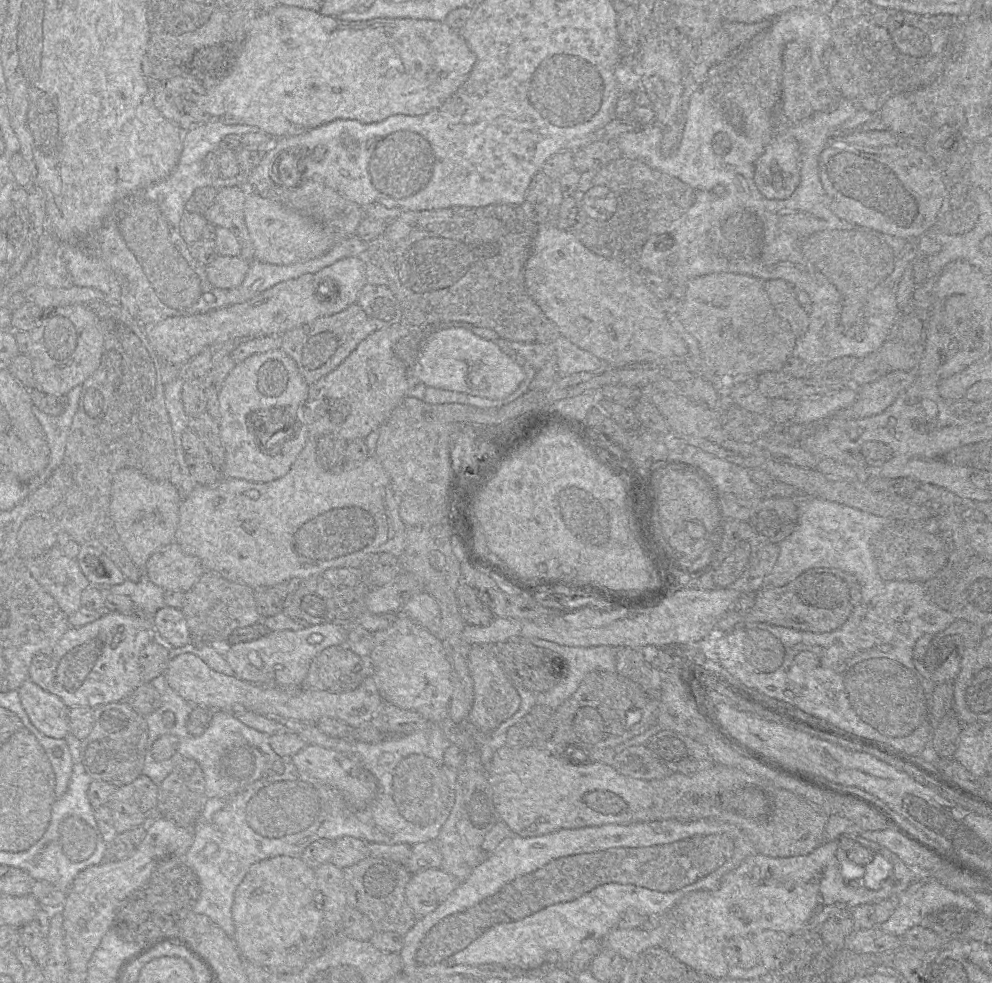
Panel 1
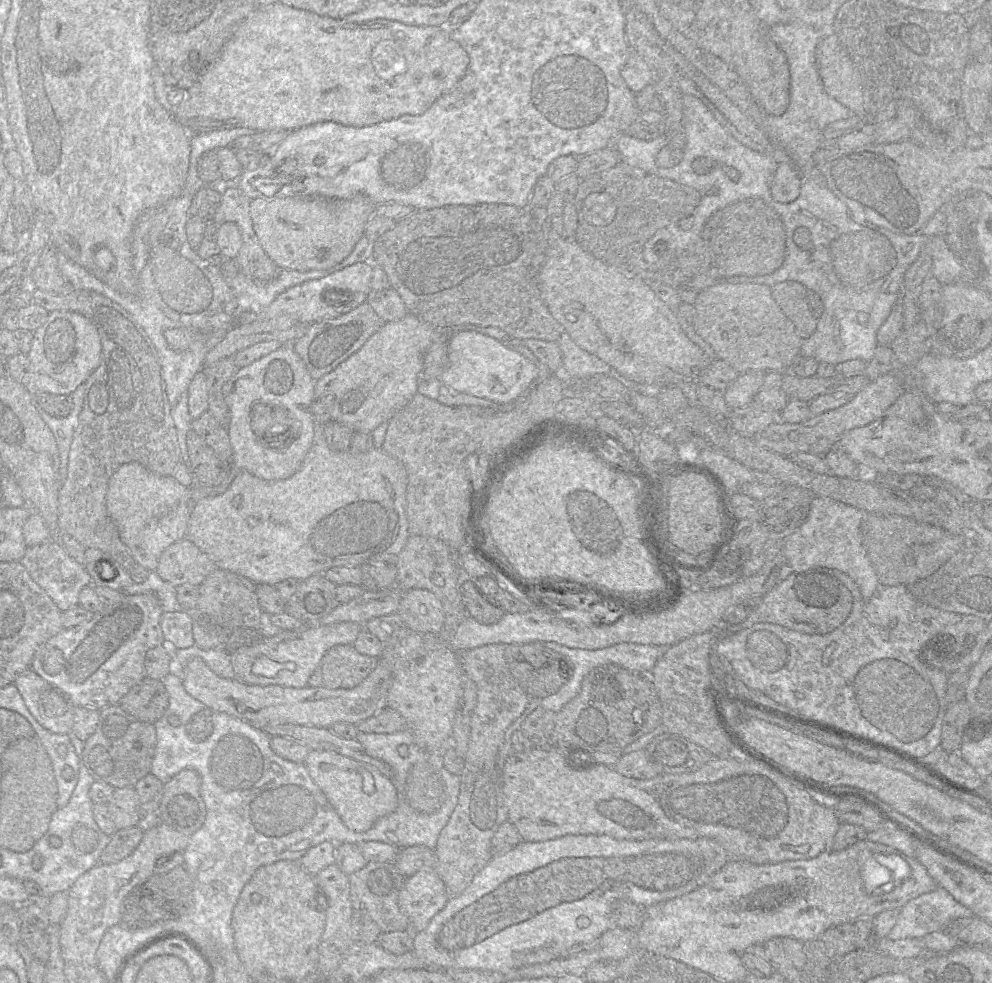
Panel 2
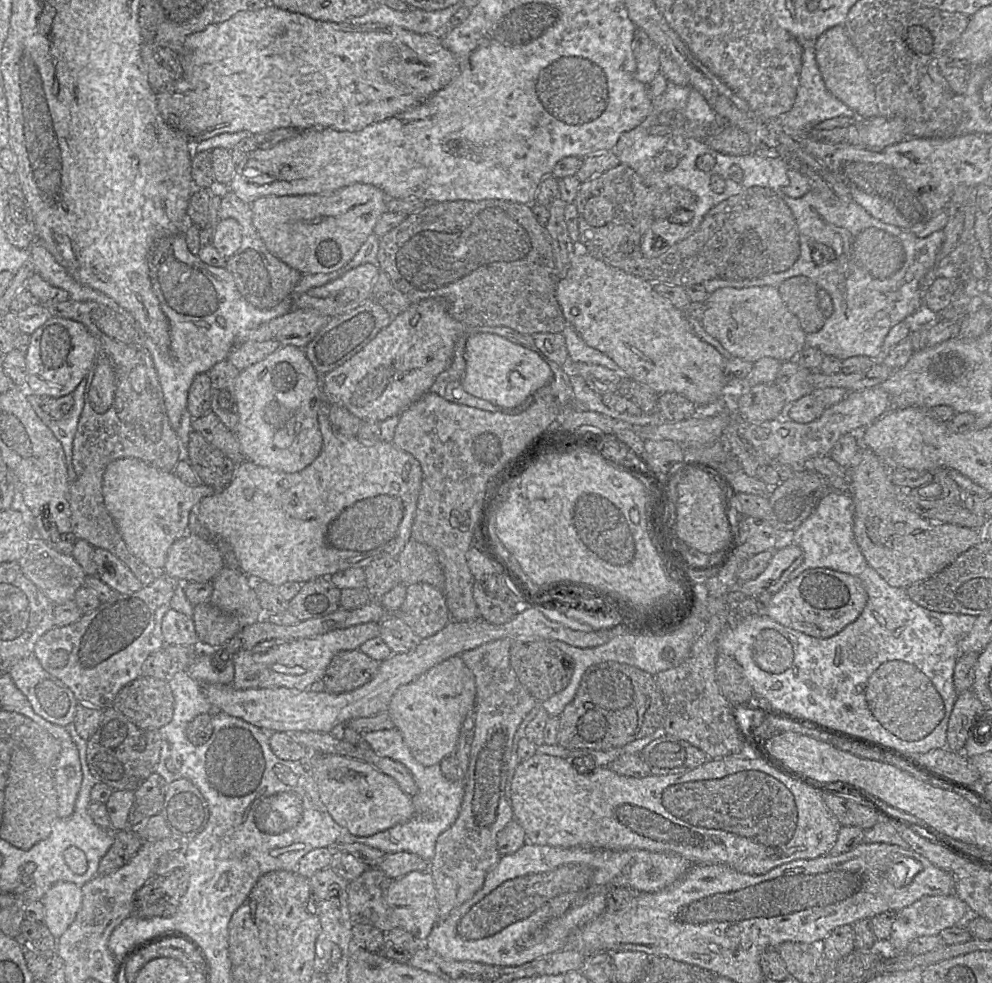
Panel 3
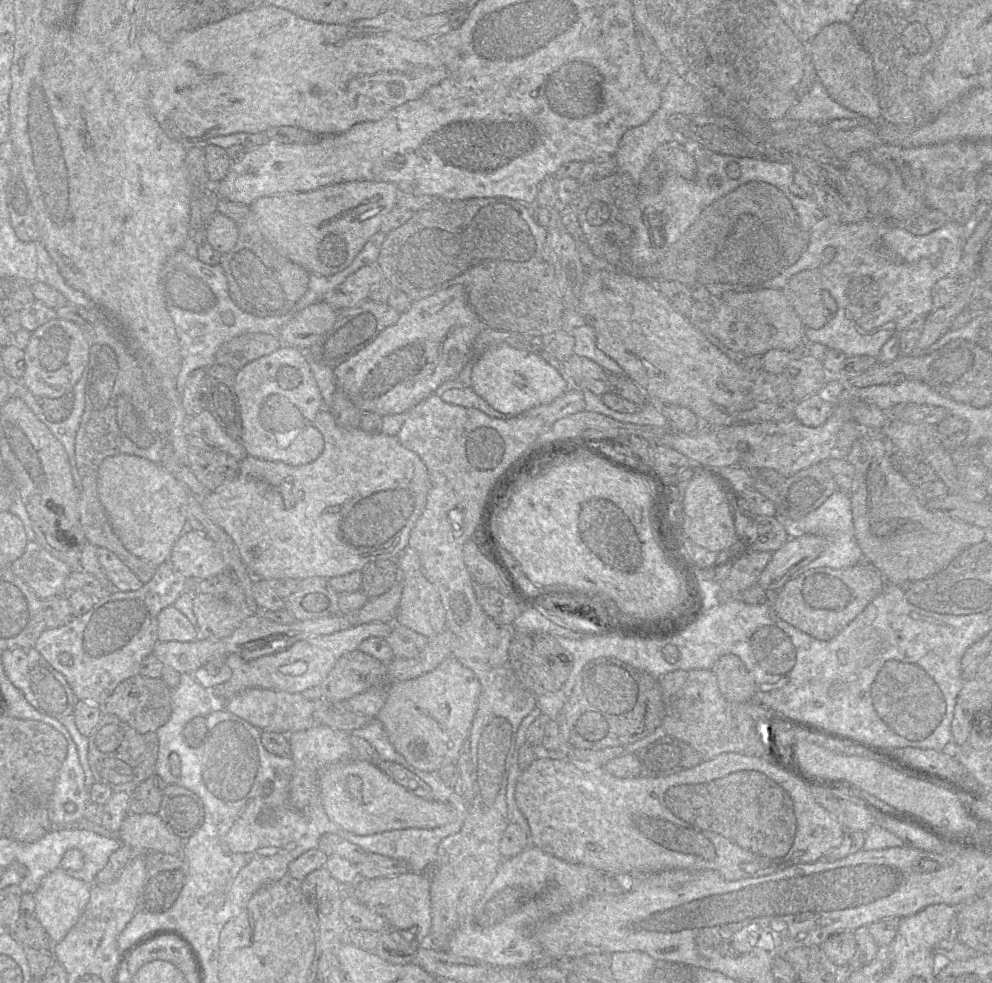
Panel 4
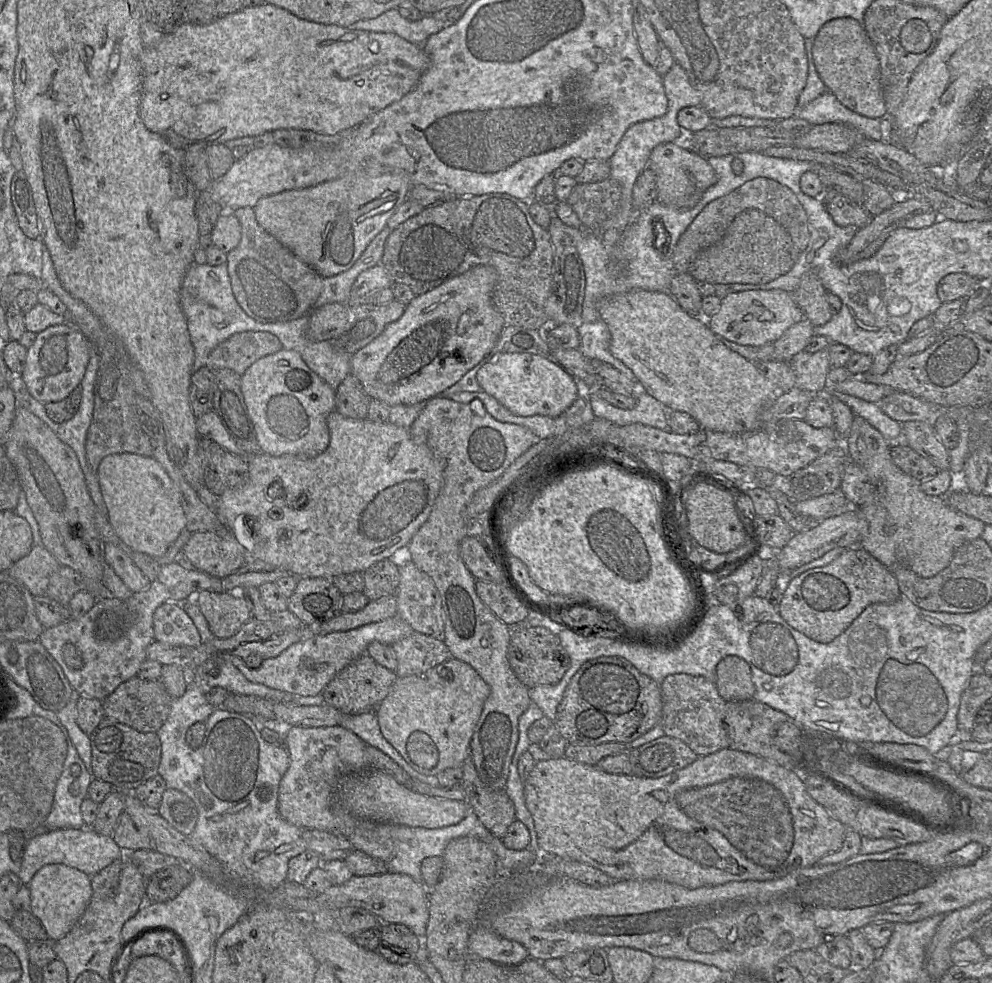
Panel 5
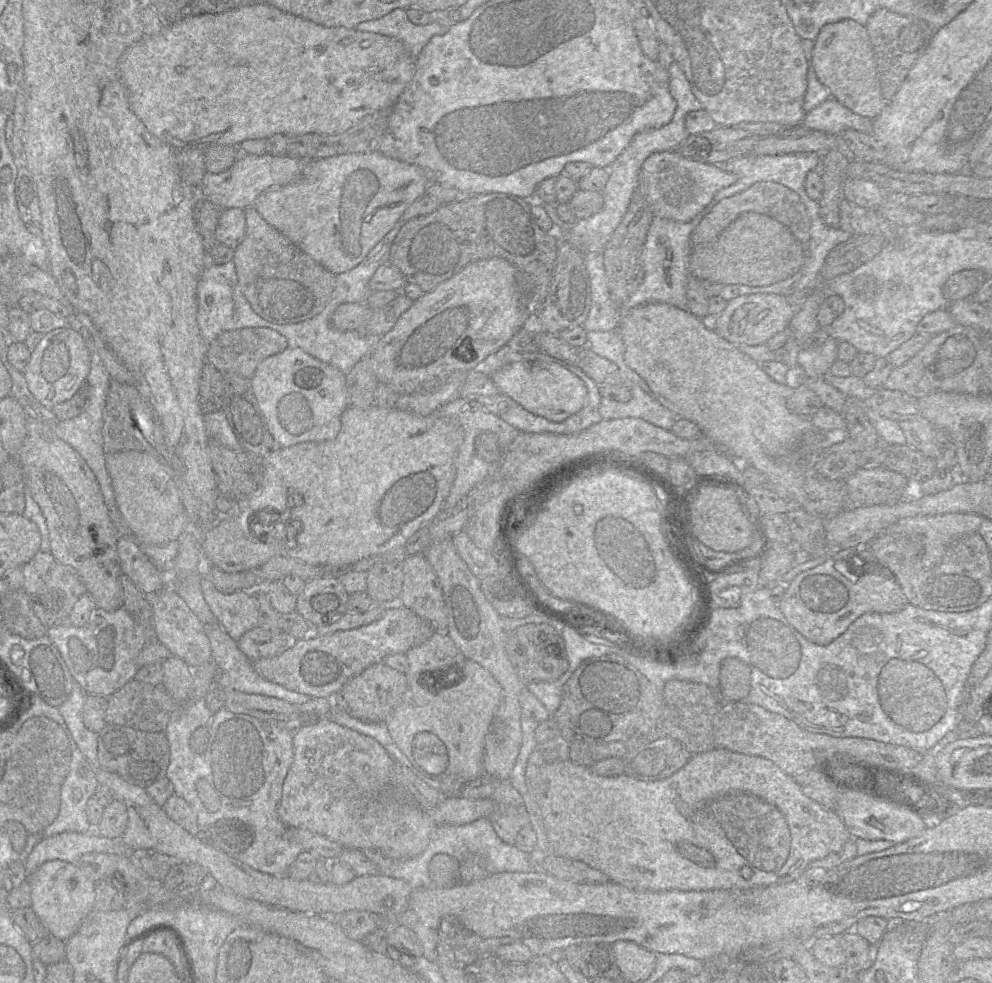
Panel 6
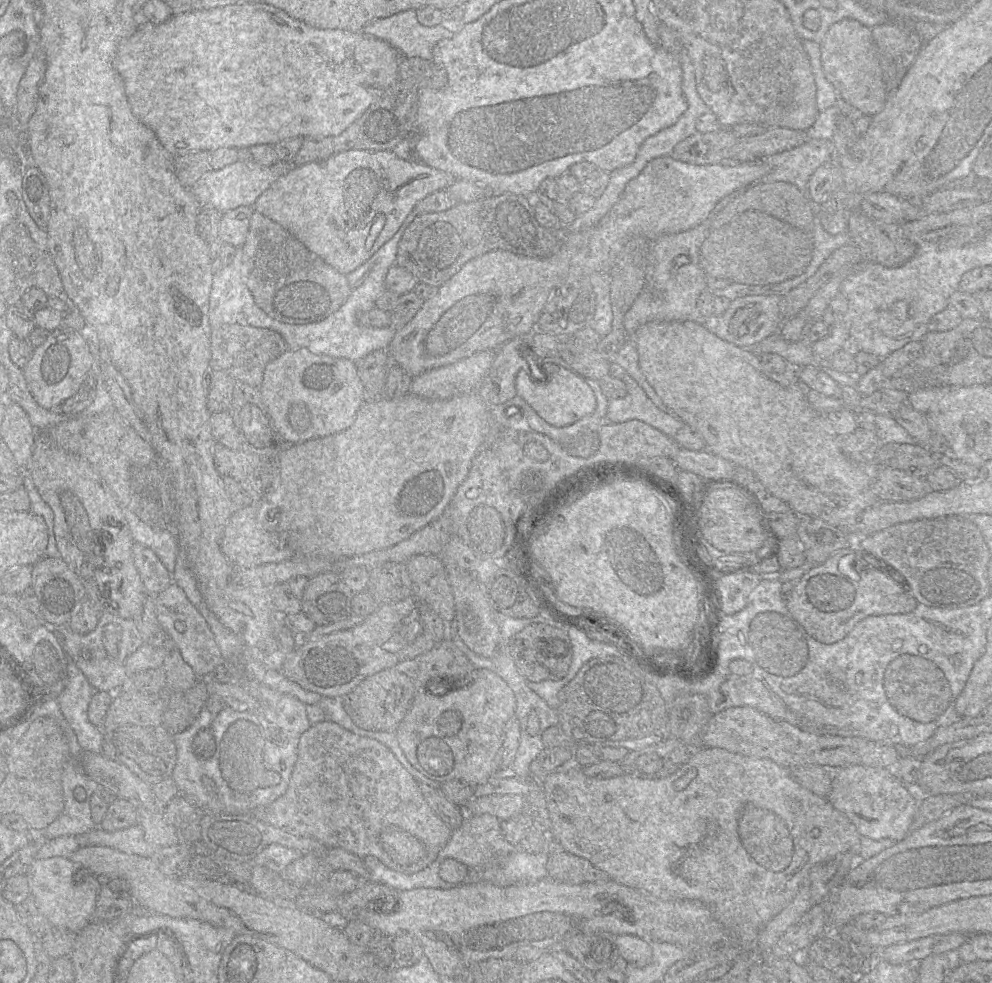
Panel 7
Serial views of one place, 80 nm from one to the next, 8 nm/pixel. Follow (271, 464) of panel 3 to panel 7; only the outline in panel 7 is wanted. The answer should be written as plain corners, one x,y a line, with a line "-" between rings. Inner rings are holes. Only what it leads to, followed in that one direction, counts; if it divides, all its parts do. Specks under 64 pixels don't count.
306,348
287,350
271,361
259,390
277,432
285,443
292,445
347,429
365,402
355,362
314,354

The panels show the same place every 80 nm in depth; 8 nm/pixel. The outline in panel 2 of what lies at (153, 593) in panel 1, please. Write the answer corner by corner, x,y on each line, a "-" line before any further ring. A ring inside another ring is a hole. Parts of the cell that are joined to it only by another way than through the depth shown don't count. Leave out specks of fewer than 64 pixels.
150,571
142,583
132,583
125,587
124,594
154,593
161,605
163,612
184,610
176,598
176,587
159,577
155,571

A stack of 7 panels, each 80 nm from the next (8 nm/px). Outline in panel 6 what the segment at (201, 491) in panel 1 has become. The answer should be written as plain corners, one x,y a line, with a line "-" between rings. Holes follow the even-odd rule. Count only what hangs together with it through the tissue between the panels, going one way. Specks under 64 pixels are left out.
376,405
367,409
347,407
335,439
303,442
266,455
260,488
235,503
235,515
242,509
257,509
260,516
263,509
270,507
275,519
267,529
276,530
280,536
280,555
311,565
346,567
403,545
421,526
437,517
455,479
455,459
463,440
462,427
436,413
420,416

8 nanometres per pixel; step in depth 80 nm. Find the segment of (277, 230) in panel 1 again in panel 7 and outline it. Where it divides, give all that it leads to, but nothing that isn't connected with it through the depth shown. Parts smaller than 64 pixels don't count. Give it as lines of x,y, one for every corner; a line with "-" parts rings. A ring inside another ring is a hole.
349,150
324,160
292,166
257,198
253,208
280,224
311,252
346,275
370,259
398,231
419,201
456,181
449,173
416,159
404,160
391,150

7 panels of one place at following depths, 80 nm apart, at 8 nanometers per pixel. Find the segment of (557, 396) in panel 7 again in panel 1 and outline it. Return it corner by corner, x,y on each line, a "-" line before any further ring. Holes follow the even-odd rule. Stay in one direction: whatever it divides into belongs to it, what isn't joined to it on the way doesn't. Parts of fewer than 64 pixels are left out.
463,328
442,329
431,333
420,349
410,374
426,387
455,391
490,400
512,394
523,381
523,369
491,341

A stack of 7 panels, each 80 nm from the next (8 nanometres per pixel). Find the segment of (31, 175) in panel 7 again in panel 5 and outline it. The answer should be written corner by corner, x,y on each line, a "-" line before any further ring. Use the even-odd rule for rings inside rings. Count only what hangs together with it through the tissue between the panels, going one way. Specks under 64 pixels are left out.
22,169
18,170
13,176
10,191
11,202
21,230
28,238
40,238
40,224
32,191
25,172

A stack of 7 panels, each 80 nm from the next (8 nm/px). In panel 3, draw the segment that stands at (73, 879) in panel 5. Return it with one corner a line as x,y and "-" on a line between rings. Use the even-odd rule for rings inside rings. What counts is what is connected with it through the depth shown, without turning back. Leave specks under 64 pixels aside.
55,883
42,897
45,915
43,923
59,939
74,921
82,903
82,889
75,883

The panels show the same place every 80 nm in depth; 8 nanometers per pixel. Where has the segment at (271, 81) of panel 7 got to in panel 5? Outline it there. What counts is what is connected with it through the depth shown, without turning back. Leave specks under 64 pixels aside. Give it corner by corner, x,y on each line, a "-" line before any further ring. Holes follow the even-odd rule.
262,2
253,7
243,7
208,24
184,23
170,34
165,34
154,47
144,47
141,64
143,89
139,115
150,131
162,136
175,148
185,149
190,145
224,144
241,137
255,137
278,129
308,130
323,135
334,135
340,131
355,128
367,118
399,101
418,83
428,69
430,59
422,45
400,37
395,33
359,30
348,26
323,24
300,18
288,10

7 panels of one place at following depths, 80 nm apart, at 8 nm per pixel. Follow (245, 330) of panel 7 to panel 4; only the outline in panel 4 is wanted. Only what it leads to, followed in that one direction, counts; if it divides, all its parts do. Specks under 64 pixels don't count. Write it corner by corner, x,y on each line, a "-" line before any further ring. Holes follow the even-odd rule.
244,334
219,347
215,364
226,365
239,371
247,364
277,351
281,346
280,340
269,334

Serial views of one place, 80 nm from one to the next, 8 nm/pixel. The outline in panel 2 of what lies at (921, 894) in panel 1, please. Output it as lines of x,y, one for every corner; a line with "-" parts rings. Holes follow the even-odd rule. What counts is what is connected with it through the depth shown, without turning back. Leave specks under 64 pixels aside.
941,887
908,901
899,912
897,921
887,938
923,938
925,935
945,931
949,922
973,916
972,911
959,903

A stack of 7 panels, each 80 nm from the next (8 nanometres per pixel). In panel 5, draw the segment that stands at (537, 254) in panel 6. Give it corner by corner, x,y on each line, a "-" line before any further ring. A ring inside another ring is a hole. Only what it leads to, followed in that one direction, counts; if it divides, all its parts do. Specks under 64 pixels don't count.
490,193
479,196
459,197
448,202
427,207
417,215
409,218
397,228
395,228
387,238
384,252
380,264
389,274
393,284
404,284
408,286
416,295
425,294
448,279
458,276
470,268
477,265
488,265
493,267
497,273
497,280
492,291
492,305
495,310
503,317
505,326
519,326
527,329
540,329
548,321
545,313
545,303
550,295
552,286
552,265
553,265
553,245
547,229
540,227
533,219
526,201
503,193

